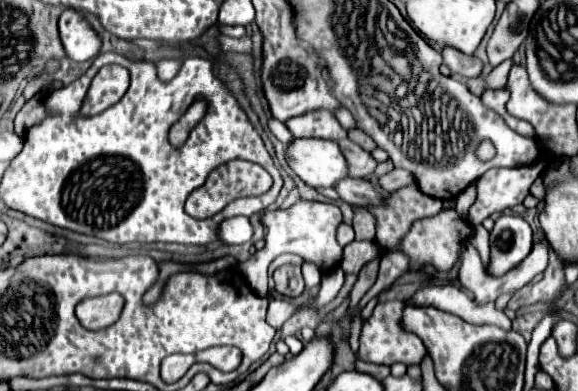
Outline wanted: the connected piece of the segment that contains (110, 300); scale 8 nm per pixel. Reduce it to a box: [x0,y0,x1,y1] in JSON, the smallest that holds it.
[75,293,123,325]

